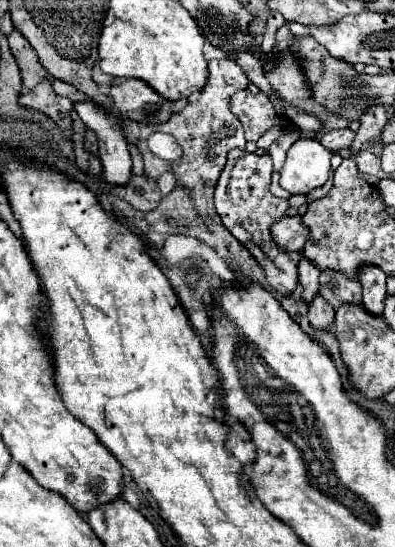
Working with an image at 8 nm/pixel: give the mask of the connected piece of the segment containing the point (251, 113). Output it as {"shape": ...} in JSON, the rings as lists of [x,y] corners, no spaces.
{"shape":[[[247,89],[237,93],[231,101],[233,113],[239,117],[245,129],[245,139],[247,141],[257,141],[271,125],[287,125],[285,117],[277,117],[273,111],[271,101],[267,99],[265,93],[251,95]]]}

